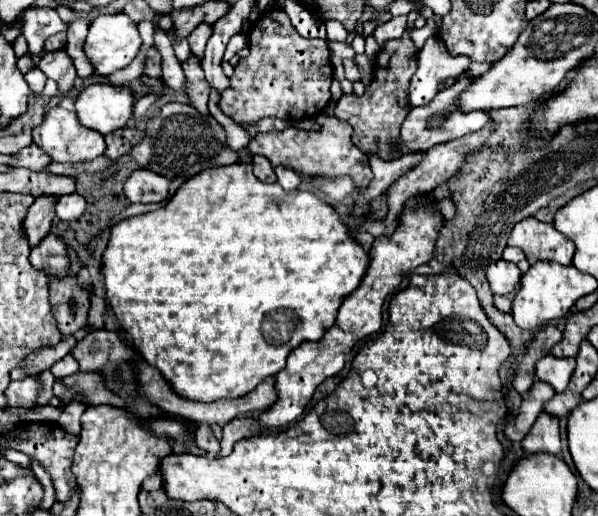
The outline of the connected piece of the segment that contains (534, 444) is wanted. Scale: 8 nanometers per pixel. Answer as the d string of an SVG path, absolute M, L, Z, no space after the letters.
M541 413L527 433L527 437L521 441L527 455L531 453L553 453L561 455L561 441L559 441L559 423L557 417L551 417L549 413Z

